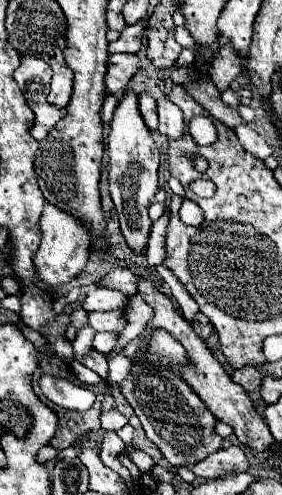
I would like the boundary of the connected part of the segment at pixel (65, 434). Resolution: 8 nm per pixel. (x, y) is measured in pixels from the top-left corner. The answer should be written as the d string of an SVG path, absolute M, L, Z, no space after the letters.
M52 405L50 409L58 415L58 429L48 443L54 449L66 449L74 445L76 437L80 437L82 433L100 427L98 419L102 411L100 405L92 405L92 409L88 411L70 411L70 409L60 409L58 405Z

